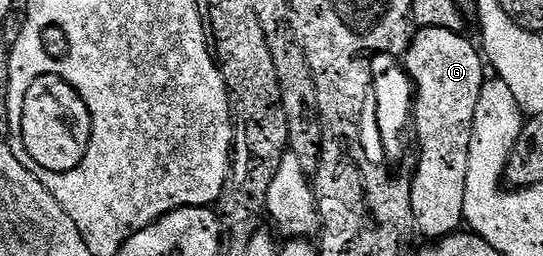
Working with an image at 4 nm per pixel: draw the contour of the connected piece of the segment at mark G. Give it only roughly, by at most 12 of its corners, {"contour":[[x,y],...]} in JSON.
{"contour":[[425,26],[403,63],[421,157],[416,231],[462,227],[486,65]]}

